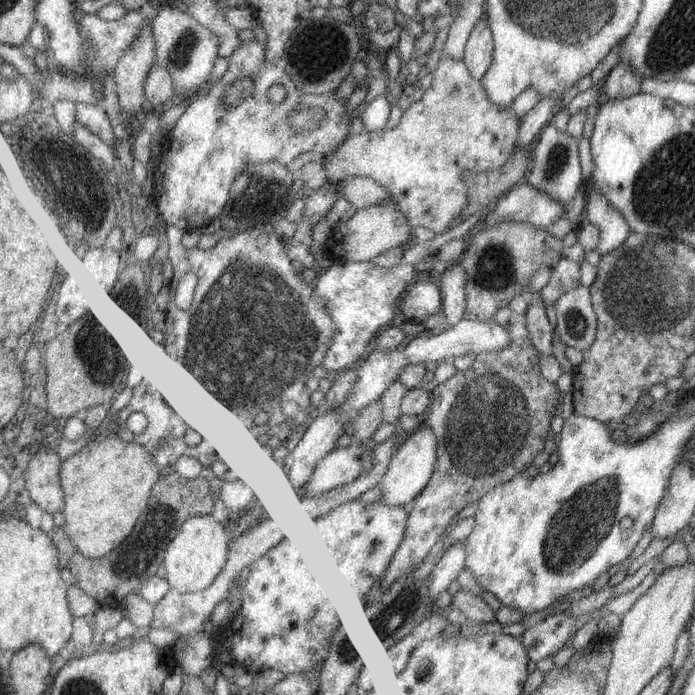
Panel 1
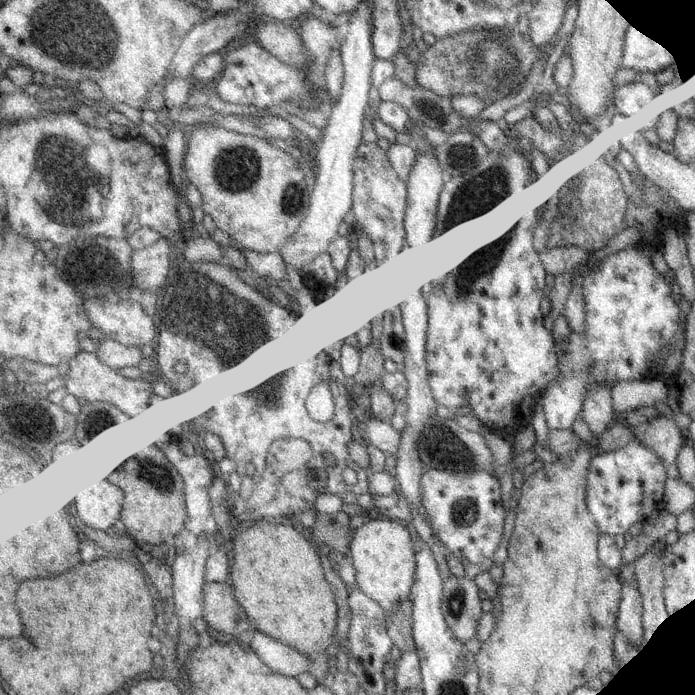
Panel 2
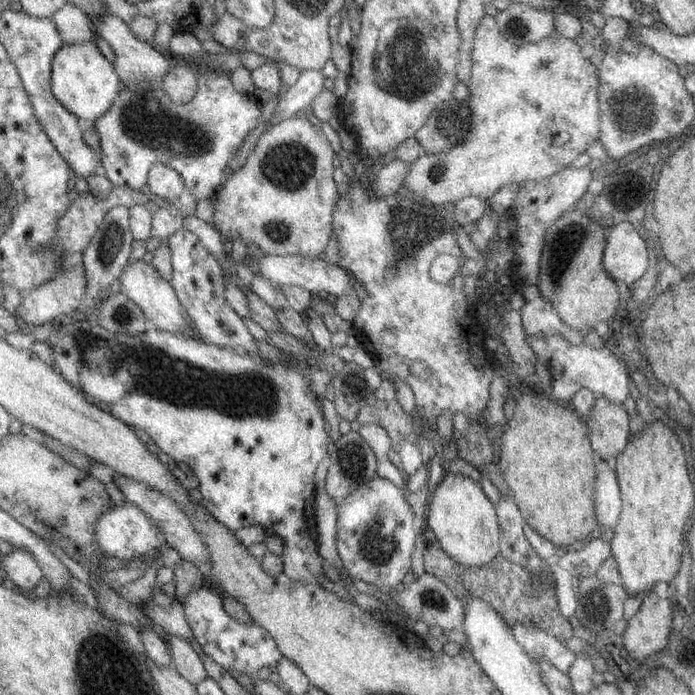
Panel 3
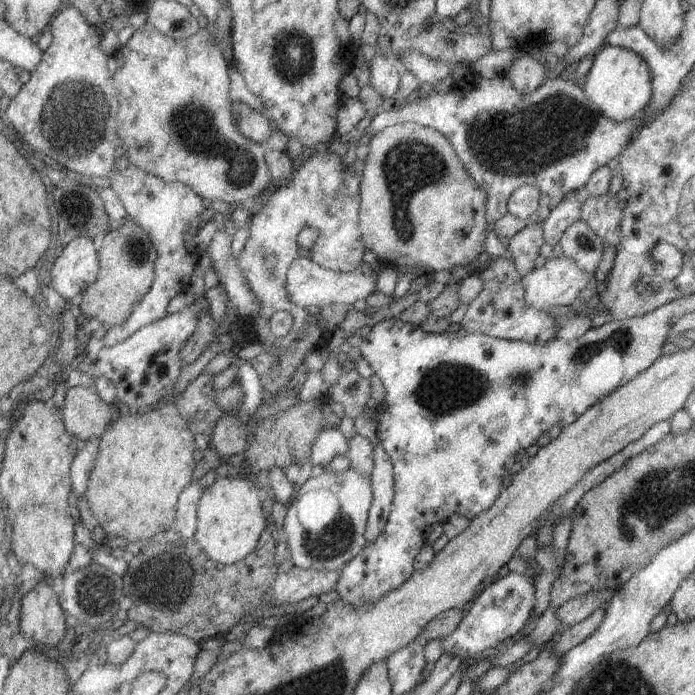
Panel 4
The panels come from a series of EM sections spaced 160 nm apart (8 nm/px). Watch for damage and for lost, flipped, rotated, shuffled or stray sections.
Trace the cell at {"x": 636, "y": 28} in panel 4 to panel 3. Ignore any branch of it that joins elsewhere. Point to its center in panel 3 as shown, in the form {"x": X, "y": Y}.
{"x": 32, "y": 42}

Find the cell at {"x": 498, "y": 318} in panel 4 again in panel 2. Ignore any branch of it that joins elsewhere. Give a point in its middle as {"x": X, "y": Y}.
{"x": 379, "y": 197}

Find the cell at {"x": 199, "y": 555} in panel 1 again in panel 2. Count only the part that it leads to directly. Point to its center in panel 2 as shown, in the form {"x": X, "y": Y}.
{"x": 382, "y": 550}

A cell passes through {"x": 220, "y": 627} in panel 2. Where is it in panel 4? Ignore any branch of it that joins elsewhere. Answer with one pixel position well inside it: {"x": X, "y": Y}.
{"x": 86, "y": 416}

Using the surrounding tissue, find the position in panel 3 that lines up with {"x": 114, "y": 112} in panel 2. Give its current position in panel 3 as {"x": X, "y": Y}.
{"x": 341, "y": 50}

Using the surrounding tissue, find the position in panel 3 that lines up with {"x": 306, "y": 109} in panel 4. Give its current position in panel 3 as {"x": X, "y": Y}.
{"x": 383, "y": 110}

